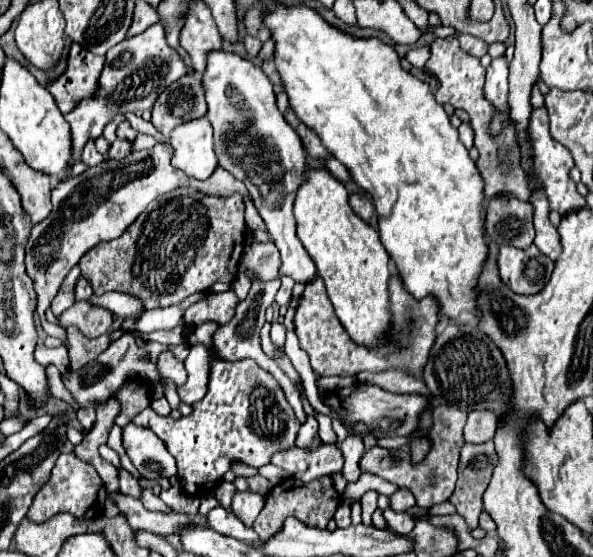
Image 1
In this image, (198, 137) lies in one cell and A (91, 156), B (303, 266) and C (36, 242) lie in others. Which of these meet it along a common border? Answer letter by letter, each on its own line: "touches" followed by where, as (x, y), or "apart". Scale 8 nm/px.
A: apart
B: touches (213, 139)
C: touches (183, 170)

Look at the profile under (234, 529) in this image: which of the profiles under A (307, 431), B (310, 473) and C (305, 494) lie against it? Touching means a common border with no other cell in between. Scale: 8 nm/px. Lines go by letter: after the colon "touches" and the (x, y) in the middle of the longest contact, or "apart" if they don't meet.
A: apart
B: apart
C: touches (256, 533)

